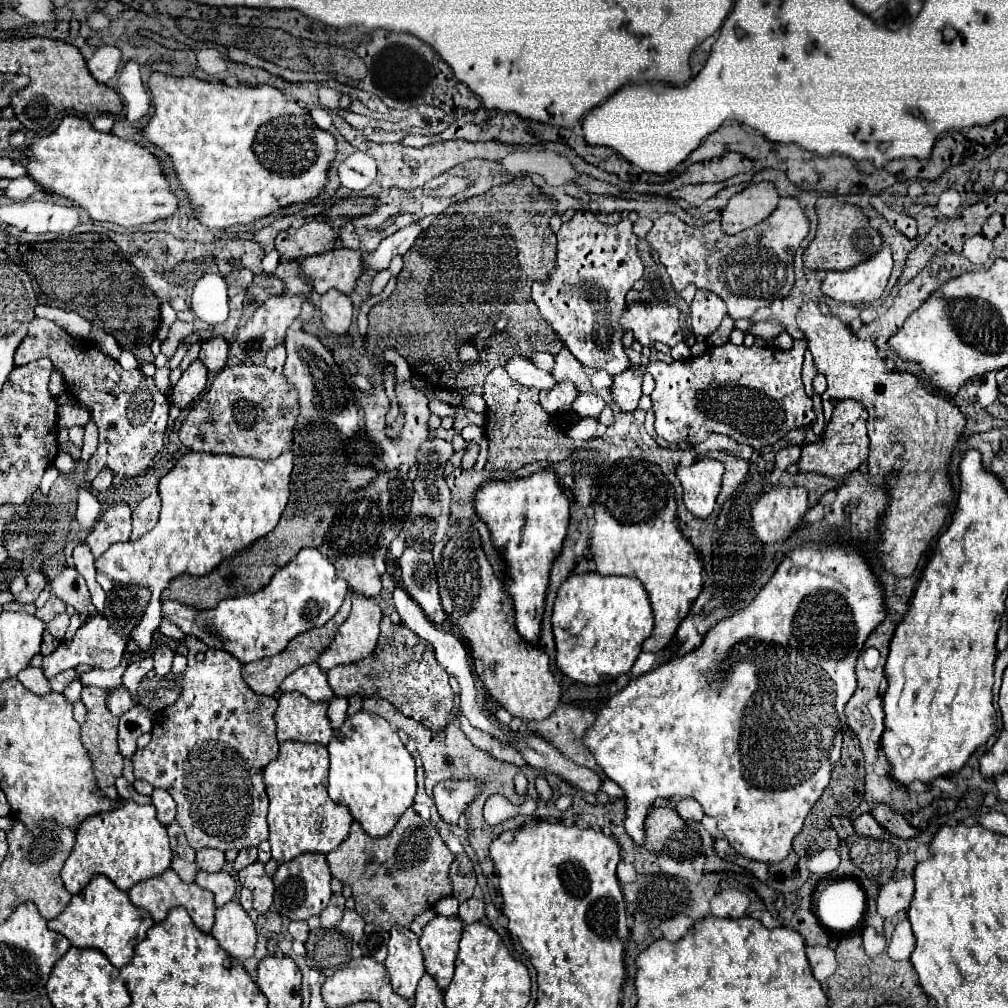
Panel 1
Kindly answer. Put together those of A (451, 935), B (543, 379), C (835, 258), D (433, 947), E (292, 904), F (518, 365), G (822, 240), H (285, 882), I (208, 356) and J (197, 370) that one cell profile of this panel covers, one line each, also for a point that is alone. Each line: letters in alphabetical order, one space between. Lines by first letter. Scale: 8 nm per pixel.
A D
B F
C G
E H
I
J

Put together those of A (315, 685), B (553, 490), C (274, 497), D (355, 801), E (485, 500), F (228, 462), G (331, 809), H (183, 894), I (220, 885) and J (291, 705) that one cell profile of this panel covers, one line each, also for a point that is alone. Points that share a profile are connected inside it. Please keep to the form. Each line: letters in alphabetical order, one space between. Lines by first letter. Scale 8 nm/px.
A
B E
C F
D
G
H
I
J

